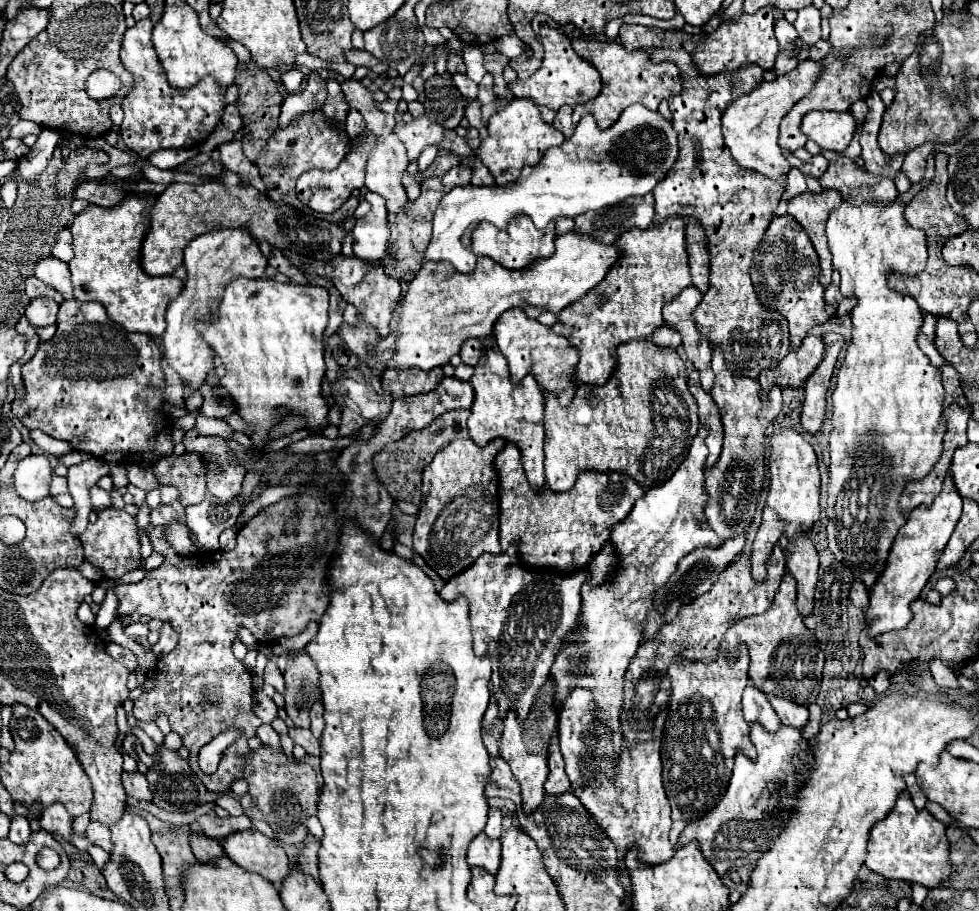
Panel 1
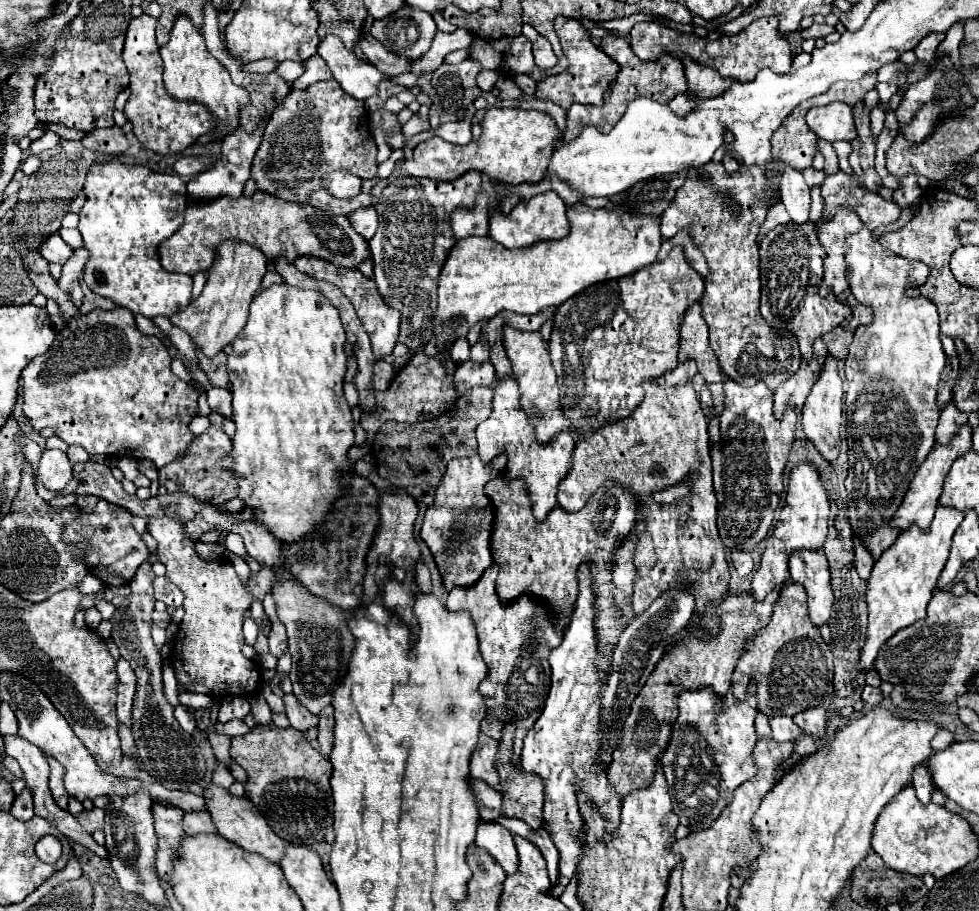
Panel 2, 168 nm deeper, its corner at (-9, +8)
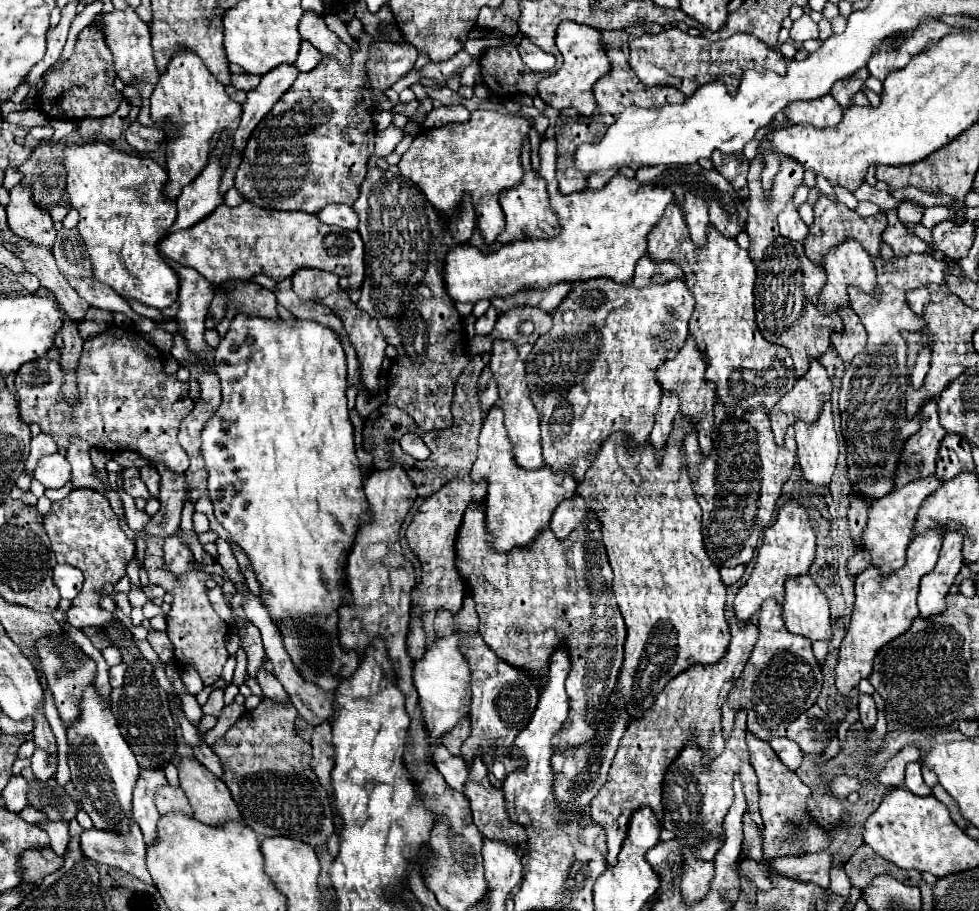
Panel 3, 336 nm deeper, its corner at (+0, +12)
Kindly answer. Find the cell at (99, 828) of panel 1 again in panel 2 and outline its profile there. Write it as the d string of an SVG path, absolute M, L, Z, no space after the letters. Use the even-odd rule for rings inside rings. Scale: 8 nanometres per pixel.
M92 808L90 812L84 810L80 816L78 816L78 822L86 828L86 832L96 832L96 830L102 830L102 822L104 822L104 816L106 816L106 810L102 808Z

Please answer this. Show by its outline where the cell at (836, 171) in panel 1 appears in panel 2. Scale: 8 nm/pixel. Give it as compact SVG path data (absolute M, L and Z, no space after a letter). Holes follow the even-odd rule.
M844 170L826 176L822 182L822 198L826 204L826 218L834 214L836 206L850 206L872 230L886 226L900 216L900 206L894 200L884 200L880 194L864 188L856 174L846 174Z

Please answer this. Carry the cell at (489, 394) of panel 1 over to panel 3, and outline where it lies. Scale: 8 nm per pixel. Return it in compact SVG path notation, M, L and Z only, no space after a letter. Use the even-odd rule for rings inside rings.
M493 406L483 420L479 436L479 456L469 476L473 482L487 482L487 532L493 536L491 548L495 552L529 548L535 542L537 534L549 528L553 510L559 506L559 502L573 498L577 488L577 482L569 472L553 472L547 466L529 472L515 464L511 442L503 424L503 410L499 406Z

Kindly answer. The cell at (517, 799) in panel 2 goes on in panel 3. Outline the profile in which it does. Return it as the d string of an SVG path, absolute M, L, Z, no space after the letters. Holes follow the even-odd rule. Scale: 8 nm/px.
M475 758L475 762L471 764L471 770L469 770L469 778L465 782L465 796L469 800L469 806L471 806L471 814L473 814L473 822L475 826L479 828L479 832L485 836L485 838L501 838L507 846L513 846L515 850L519 850L519 844L525 842L527 834L521 826L517 824L511 824L509 820L509 814L507 814L507 808L505 808L505 800L503 800L503 792L499 788L493 788L491 782L489 782L489 776L487 776L487 766L481 758Z

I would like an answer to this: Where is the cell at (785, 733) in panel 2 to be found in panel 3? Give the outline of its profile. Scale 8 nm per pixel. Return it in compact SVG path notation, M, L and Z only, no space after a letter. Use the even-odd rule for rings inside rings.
M773 738L771 742L771 748L777 752L779 760L791 770L791 772L797 772L801 762L803 762L803 754L799 750L799 746L795 742L791 742L789 738Z

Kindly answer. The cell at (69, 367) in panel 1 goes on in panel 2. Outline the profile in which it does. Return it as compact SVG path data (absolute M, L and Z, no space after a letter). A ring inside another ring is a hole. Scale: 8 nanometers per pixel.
M94 308L88 314L78 314L56 332L56 342L46 354L34 358L22 370L24 414L34 430L52 426L56 436L66 444L82 446L90 456L134 456L138 460L152 460L156 468L170 464L192 442L188 422L198 412L198 392L182 382L171 370L172 358L156 336L147 339L154 346L151 353L142 352L140 340L144 334L136 328L134 316L126 308L102 310Z

